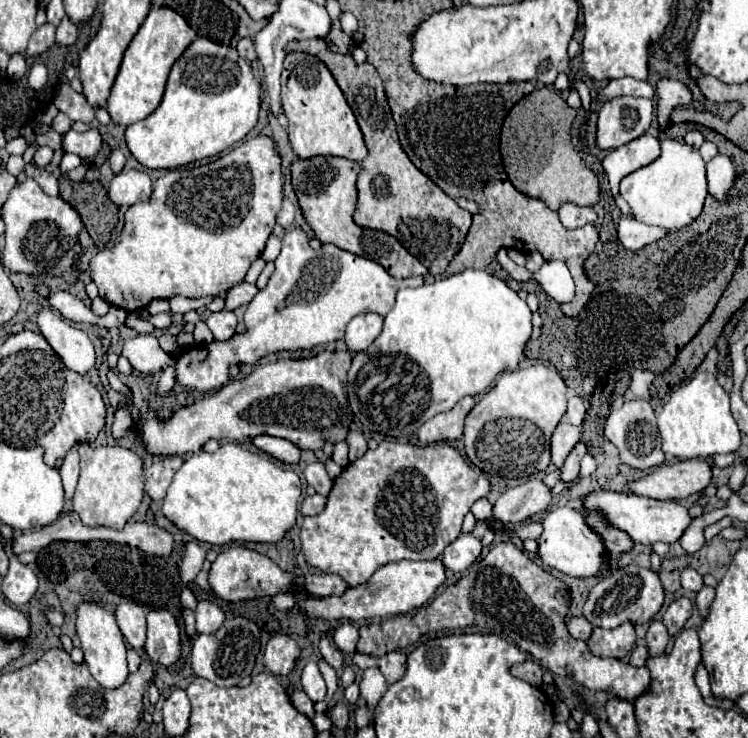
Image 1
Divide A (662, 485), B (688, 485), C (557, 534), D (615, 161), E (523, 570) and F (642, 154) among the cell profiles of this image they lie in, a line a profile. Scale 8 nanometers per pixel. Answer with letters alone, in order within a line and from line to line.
A B
C
D F
E

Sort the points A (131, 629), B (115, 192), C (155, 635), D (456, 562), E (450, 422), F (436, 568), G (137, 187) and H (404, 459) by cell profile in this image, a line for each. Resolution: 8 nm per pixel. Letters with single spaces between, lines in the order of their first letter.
A
B G
C
D
E
F
H

